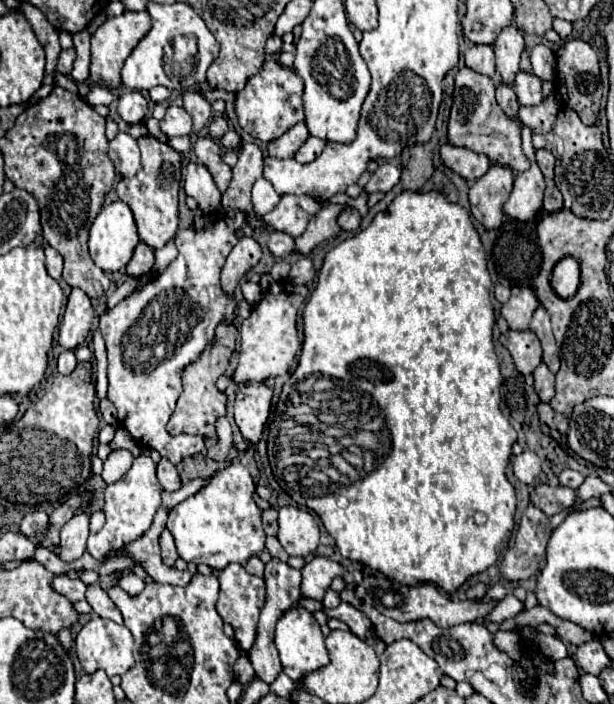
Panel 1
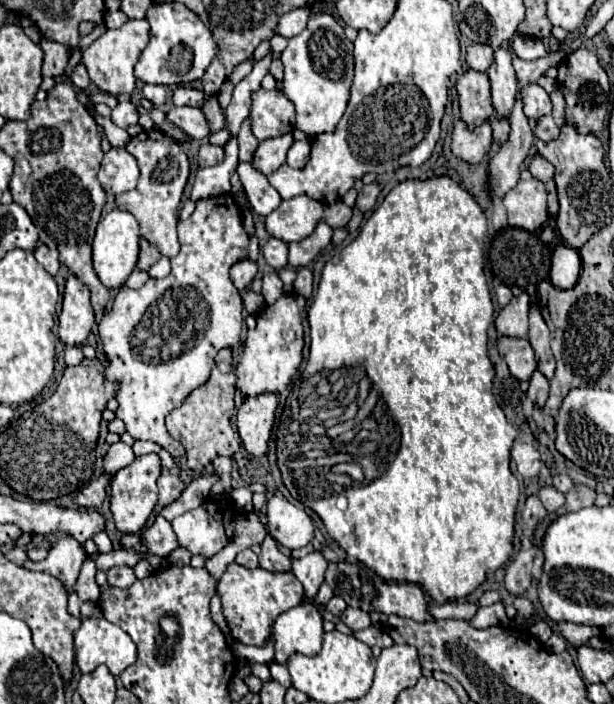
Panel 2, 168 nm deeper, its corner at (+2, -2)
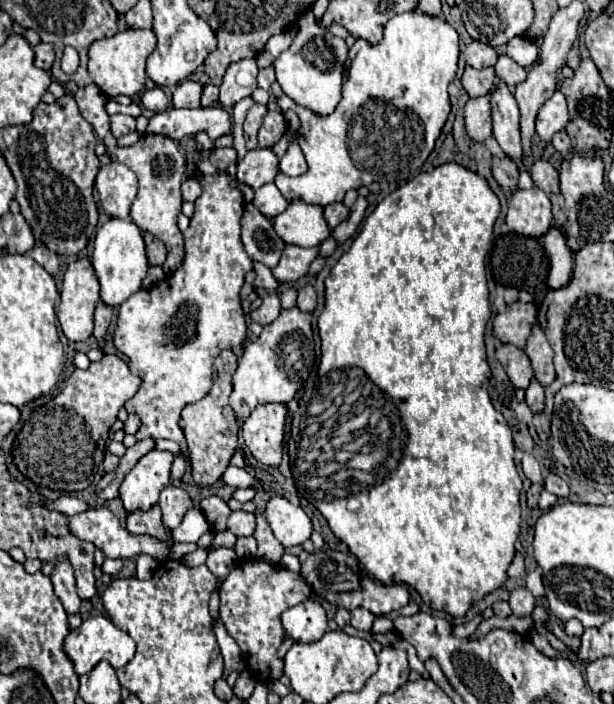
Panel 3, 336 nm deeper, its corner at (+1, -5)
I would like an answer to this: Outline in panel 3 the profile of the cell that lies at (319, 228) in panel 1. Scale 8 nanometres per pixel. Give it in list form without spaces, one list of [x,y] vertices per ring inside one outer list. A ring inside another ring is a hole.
[[[286,245],[286,249],[282,251],[282,259],[280,263],[272,269],[272,275],[282,281],[282,283],[292,283],[298,281],[300,277],[306,277],[310,263],[316,259],[320,247],[298,247],[298,245]]]

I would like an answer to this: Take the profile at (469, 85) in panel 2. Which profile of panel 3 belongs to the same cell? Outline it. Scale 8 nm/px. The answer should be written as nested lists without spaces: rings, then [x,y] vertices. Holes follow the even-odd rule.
[[[466,67],[460,81],[462,81],[462,87],[466,89],[466,93],[474,99],[474,97],[482,97],[482,95],[490,93],[490,89],[494,87],[494,81],[496,81],[496,73],[492,67],[480,69],[480,71]]]

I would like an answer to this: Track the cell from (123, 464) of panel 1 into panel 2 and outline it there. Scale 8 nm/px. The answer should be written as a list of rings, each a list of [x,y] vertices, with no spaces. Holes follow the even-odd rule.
[[[117,442],[109,448],[109,452],[105,456],[105,472],[115,474],[117,470],[129,466],[133,460],[135,460],[135,454],[133,454],[131,446],[127,446],[123,442]]]

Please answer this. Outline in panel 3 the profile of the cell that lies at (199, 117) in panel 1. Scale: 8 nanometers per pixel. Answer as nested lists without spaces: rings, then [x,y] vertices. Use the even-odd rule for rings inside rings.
[[[182,81],[176,91],[174,91],[174,101],[172,105],[178,107],[200,107],[200,95],[202,95],[202,85],[194,81]]]

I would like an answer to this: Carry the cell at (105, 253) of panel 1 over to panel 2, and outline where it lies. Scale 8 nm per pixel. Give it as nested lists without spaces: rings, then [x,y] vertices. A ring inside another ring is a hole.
[[[113,208],[109,214],[105,214],[99,220],[95,240],[93,240],[93,268],[99,276],[99,280],[103,282],[103,286],[105,288],[125,286],[129,274],[137,266],[137,258],[139,258],[139,226],[137,226],[137,220],[129,212]]]

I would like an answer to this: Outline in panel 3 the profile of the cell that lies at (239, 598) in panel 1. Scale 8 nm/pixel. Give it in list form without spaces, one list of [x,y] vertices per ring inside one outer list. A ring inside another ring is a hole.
[[[248,559],[246,563],[238,563],[234,567],[234,571],[228,575],[228,579],[222,583],[220,587],[220,619],[226,625],[226,631],[236,639],[236,643],[240,645],[244,657],[246,657],[246,665],[248,669],[258,675],[258,677],[270,677],[270,679],[278,679],[282,675],[282,661],[278,659],[278,647],[284,641],[284,629],[280,623],[280,615],[310,599],[312,597],[312,589],[310,585],[306,585],[306,581],[302,579],[300,573],[288,571],[284,565],[272,565],[266,561],[258,561],[258,559]]]

